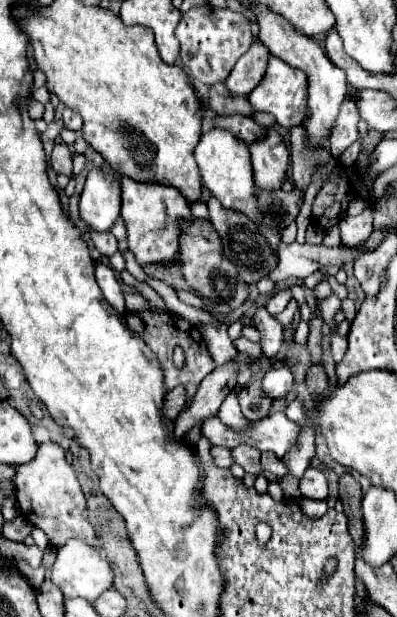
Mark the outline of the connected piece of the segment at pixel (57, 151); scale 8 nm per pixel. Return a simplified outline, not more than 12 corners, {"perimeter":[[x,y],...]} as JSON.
{"perimeter":[[66,143],[54,145],[50,165],[70,177],[72,151]]}

